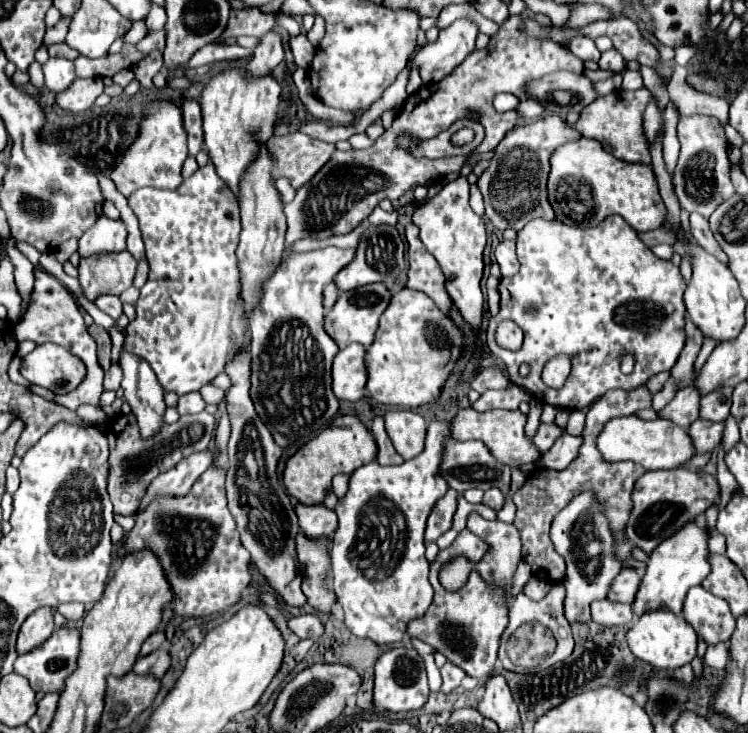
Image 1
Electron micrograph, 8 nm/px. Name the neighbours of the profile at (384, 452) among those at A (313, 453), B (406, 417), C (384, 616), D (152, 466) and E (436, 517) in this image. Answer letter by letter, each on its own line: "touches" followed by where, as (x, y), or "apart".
A: touches (374, 442)
B: touches (391, 440)
C: touches (388, 465)
D: apart
E: apart

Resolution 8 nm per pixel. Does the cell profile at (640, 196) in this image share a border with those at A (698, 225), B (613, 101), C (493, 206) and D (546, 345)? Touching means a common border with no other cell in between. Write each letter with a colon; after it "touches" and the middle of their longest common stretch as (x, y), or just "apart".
A: apart
B: touches (613, 154)
C: touches (549, 172)
D: touches (599, 222)

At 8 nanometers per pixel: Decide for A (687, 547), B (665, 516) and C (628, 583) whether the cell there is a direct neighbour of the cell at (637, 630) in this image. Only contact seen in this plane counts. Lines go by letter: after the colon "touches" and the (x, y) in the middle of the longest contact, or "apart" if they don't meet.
A: touches (656, 611)
B: apart
C: apart

